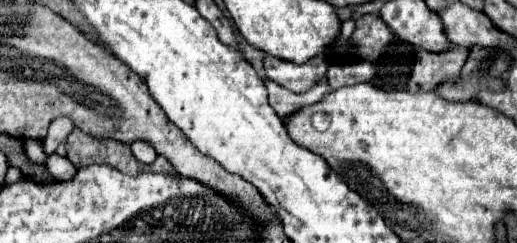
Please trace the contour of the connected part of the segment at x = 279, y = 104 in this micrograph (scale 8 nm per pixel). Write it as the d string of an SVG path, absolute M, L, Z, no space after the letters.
M266 80L266 88L268 88L270 106L276 110L276 114L282 120L286 120L292 112L298 112L304 106L308 106L308 100L304 100L304 94L294 94L294 92L278 86L272 80Z

